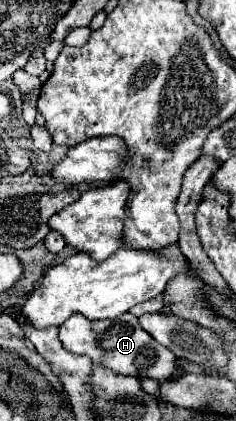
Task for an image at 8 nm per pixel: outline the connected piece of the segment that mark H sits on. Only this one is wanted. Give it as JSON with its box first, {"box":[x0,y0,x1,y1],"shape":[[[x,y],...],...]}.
{"box":[59,313,177,381],"shape":[[[73,313],[73,317],[69,317],[61,325],[59,339],[67,351],[87,355],[93,359],[93,363],[103,365],[119,375],[151,377],[165,381],[175,373],[177,367],[177,357],[167,347],[159,345],[145,329],[141,329],[139,319],[133,313],[123,313],[119,319],[101,319],[101,321],[89,321],[87,317]]]}

